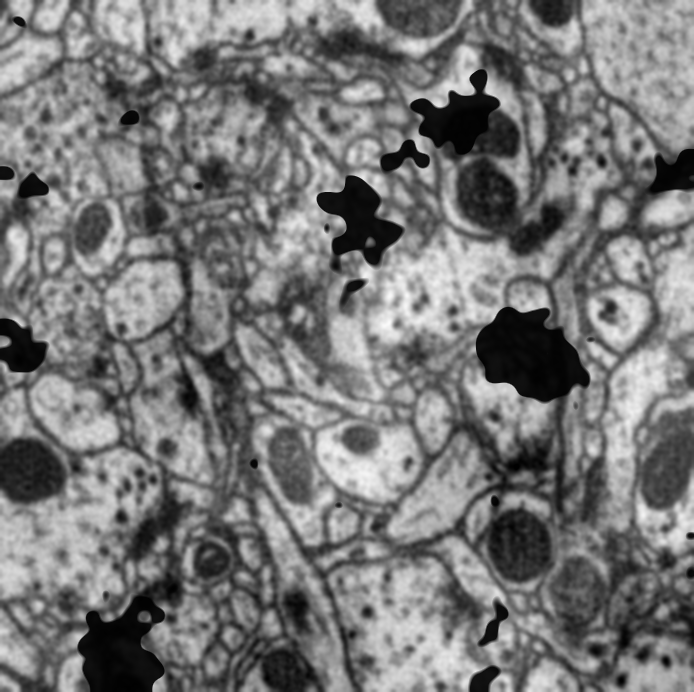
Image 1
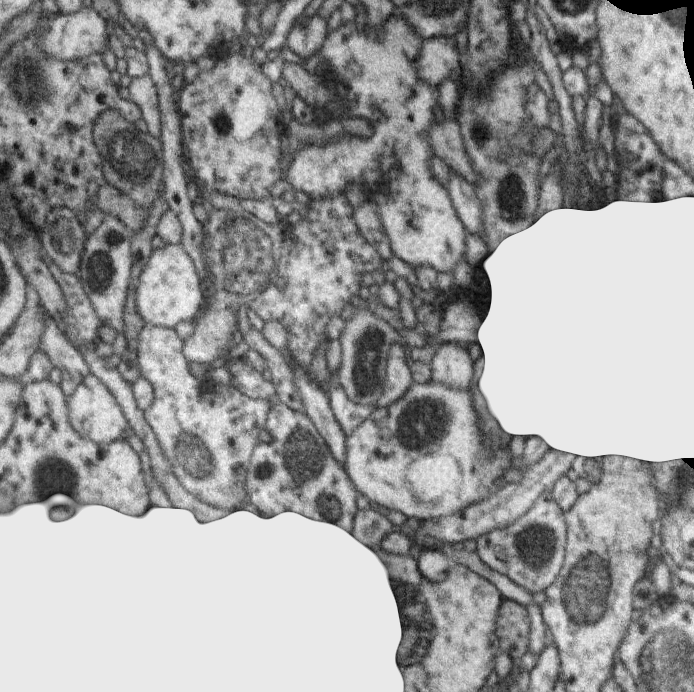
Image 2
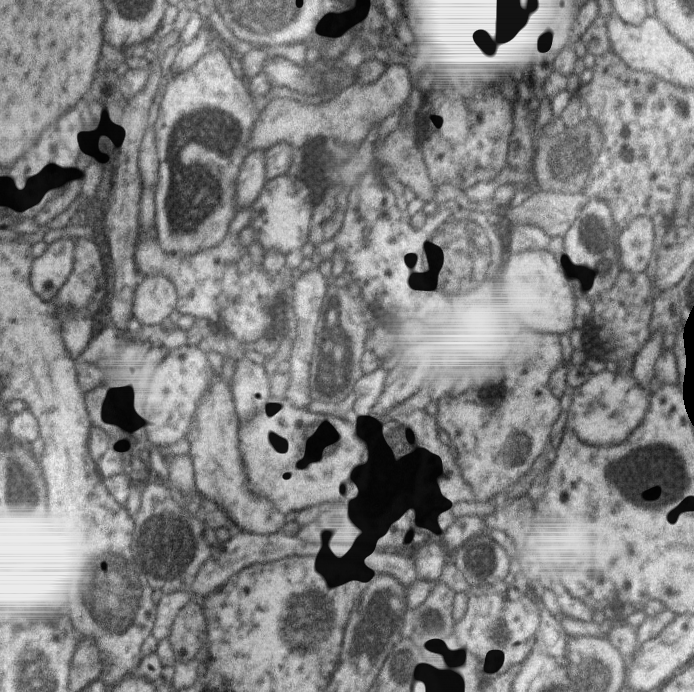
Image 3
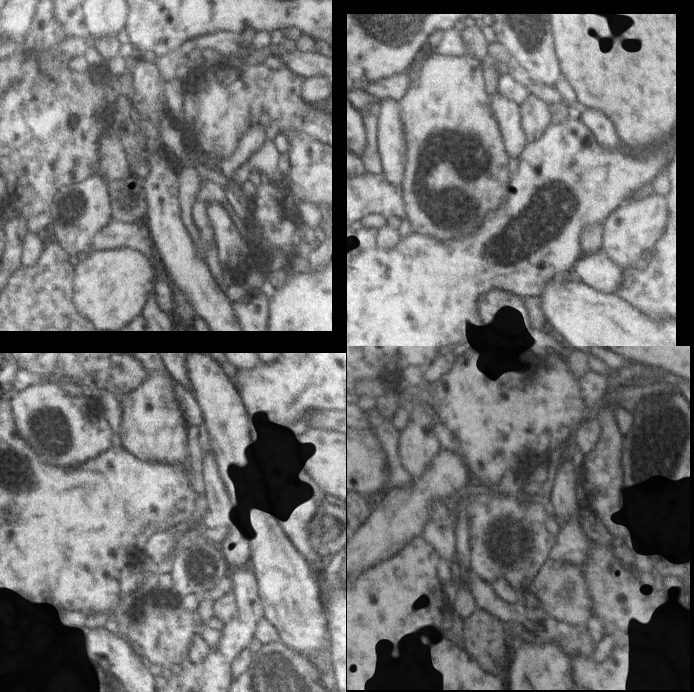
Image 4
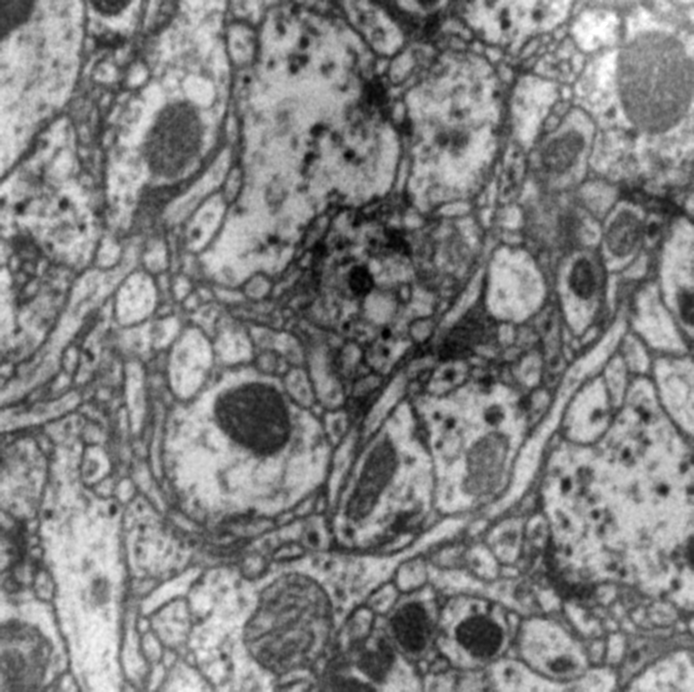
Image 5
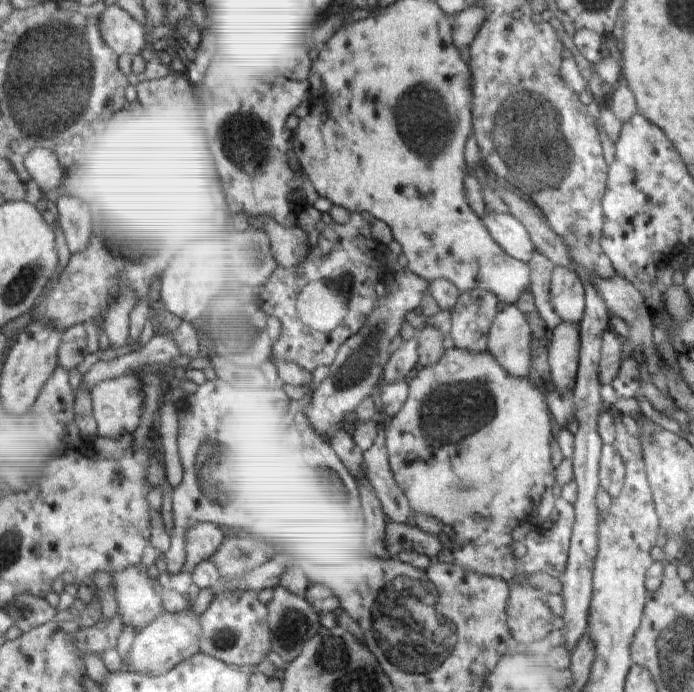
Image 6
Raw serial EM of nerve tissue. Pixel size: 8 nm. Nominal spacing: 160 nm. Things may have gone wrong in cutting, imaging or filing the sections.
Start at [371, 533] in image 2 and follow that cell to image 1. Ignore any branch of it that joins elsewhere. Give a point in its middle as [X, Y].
[342, 523]

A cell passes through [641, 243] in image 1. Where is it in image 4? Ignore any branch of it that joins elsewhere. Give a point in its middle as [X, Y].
[598, 271]

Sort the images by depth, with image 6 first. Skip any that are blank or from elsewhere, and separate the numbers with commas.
6, 5, 2, 3, 1, 4

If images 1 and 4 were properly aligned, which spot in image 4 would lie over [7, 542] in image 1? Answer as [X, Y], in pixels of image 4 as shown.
[6, 549]

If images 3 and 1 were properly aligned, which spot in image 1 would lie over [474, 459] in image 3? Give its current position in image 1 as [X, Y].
[219, 459]

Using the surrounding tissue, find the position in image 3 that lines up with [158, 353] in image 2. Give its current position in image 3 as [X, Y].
[535, 353]

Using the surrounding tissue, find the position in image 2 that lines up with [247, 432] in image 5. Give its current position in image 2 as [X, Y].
[446, 432]

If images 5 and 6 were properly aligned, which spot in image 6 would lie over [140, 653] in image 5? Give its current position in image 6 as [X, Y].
[553, 653]

